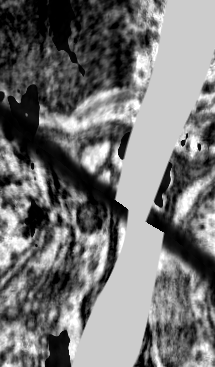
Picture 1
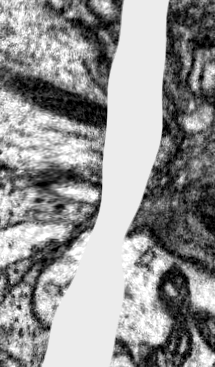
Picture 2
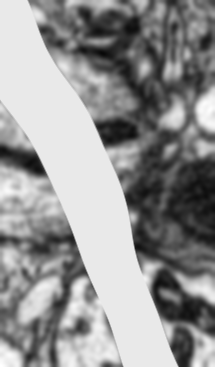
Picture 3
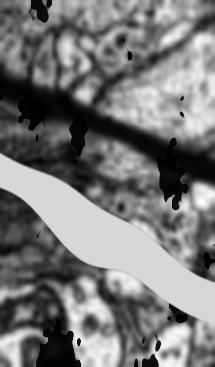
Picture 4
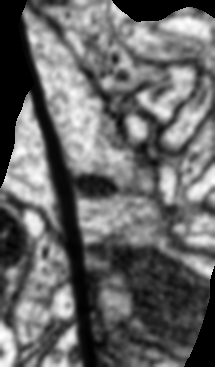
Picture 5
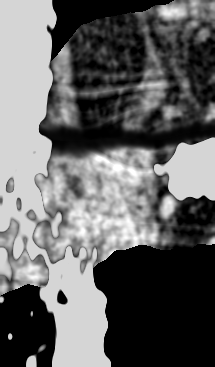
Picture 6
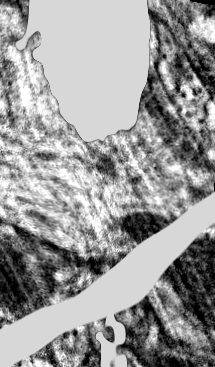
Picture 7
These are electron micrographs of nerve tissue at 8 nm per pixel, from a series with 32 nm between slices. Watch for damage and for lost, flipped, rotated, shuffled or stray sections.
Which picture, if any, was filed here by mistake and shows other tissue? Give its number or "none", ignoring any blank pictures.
1

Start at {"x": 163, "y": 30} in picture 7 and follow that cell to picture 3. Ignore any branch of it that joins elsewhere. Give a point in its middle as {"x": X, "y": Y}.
{"x": 173, "y": 70}

